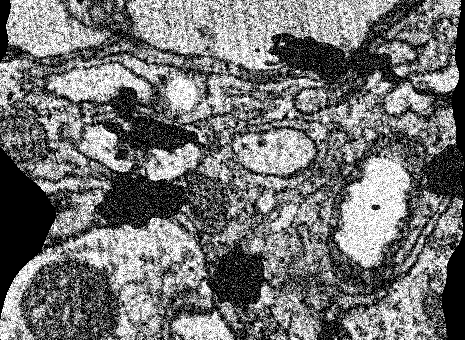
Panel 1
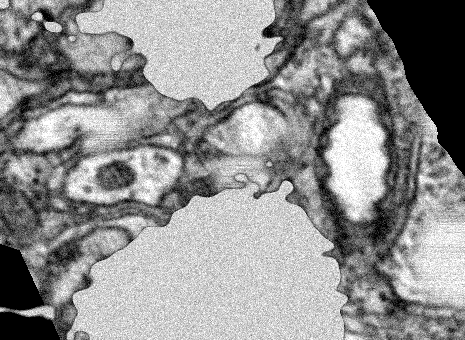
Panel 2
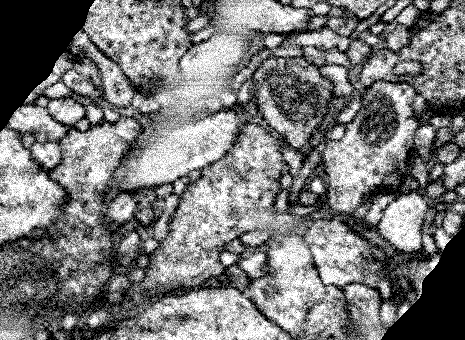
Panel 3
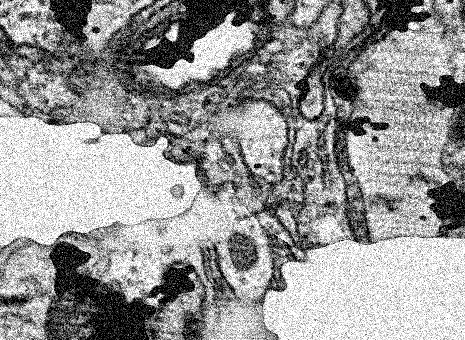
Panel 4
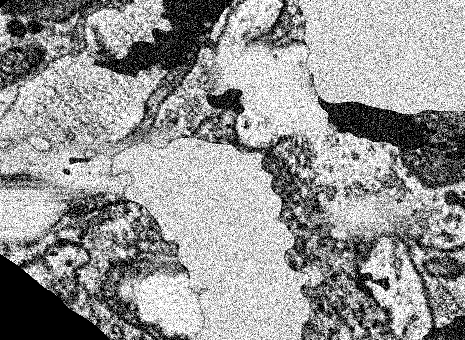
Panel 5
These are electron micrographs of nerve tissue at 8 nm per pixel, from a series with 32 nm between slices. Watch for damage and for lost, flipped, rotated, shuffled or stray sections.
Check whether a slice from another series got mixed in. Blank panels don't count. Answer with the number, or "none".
3

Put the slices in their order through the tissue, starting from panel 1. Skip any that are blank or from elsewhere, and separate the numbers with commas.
1, 4, 2, 5

